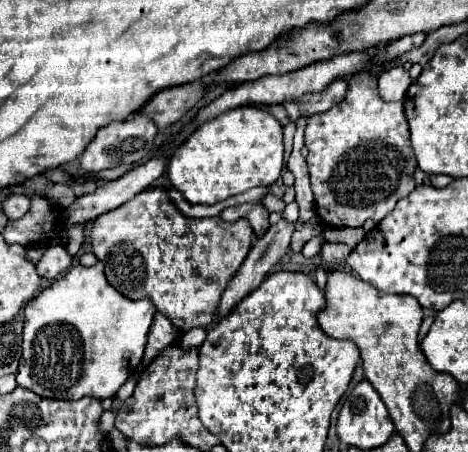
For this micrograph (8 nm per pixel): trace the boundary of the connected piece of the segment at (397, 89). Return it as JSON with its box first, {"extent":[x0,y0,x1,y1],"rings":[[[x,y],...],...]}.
{"extent":[379,65,411,101],"rings":[[[401,65],[391,67],[391,71],[383,71],[379,75],[379,95],[385,101],[403,101],[409,85],[411,77]]]}

